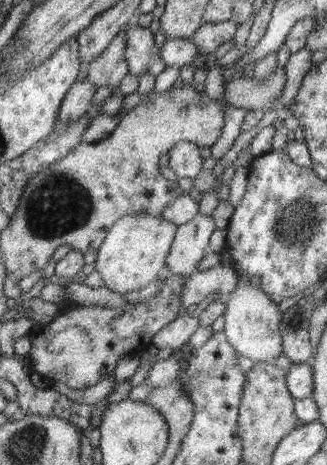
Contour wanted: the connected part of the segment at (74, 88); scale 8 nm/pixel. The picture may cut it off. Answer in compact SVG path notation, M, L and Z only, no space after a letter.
M88 78L78 80L72 85L65 94L59 113L56 130L62 130L68 123L78 120L86 113L86 110L92 106L92 95L96 90L96 86L92 82L88 82Z

